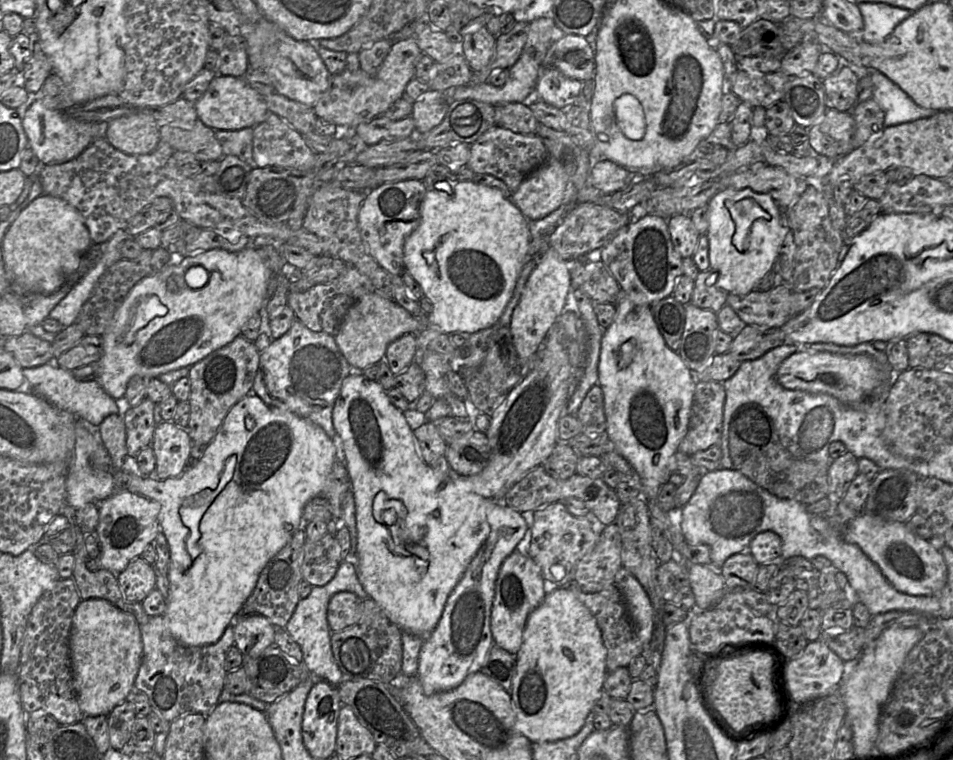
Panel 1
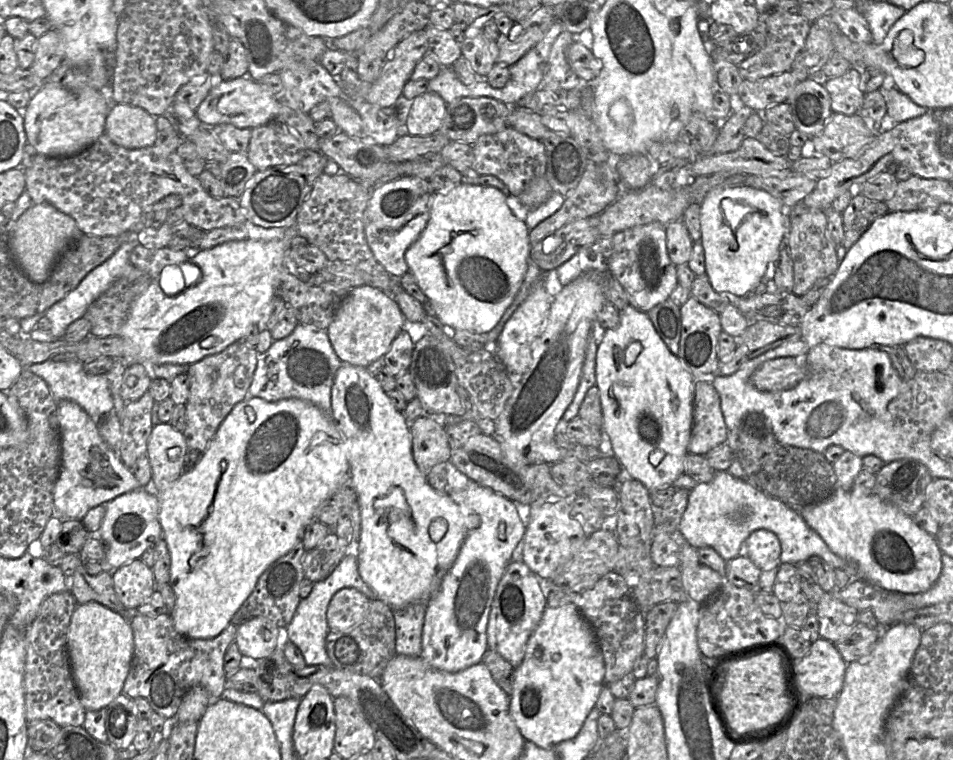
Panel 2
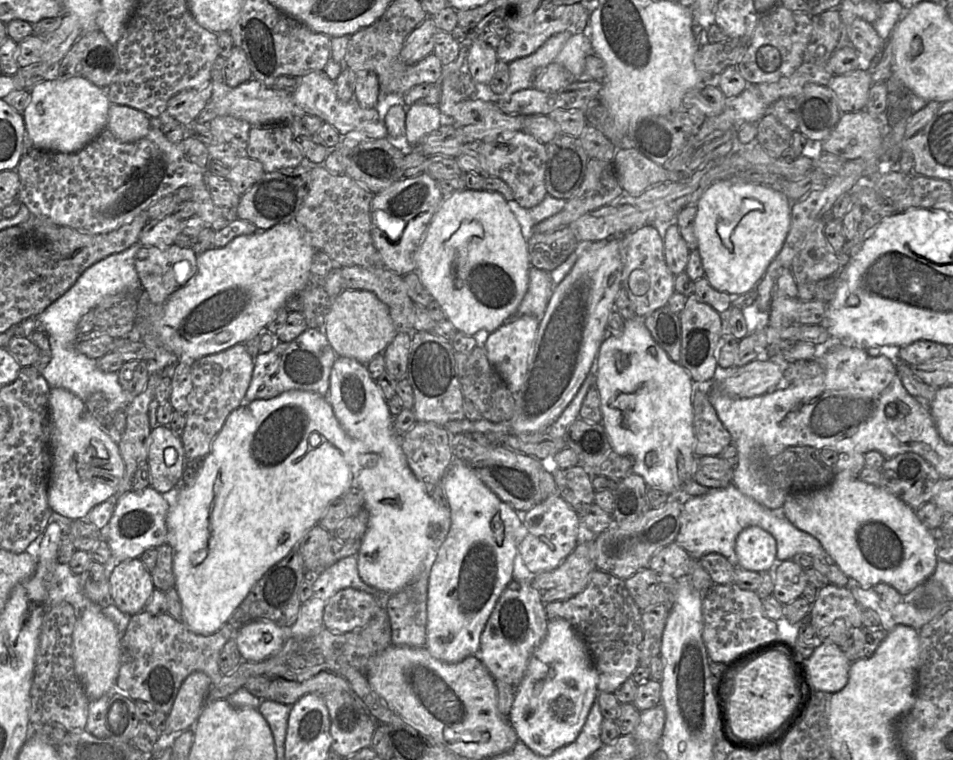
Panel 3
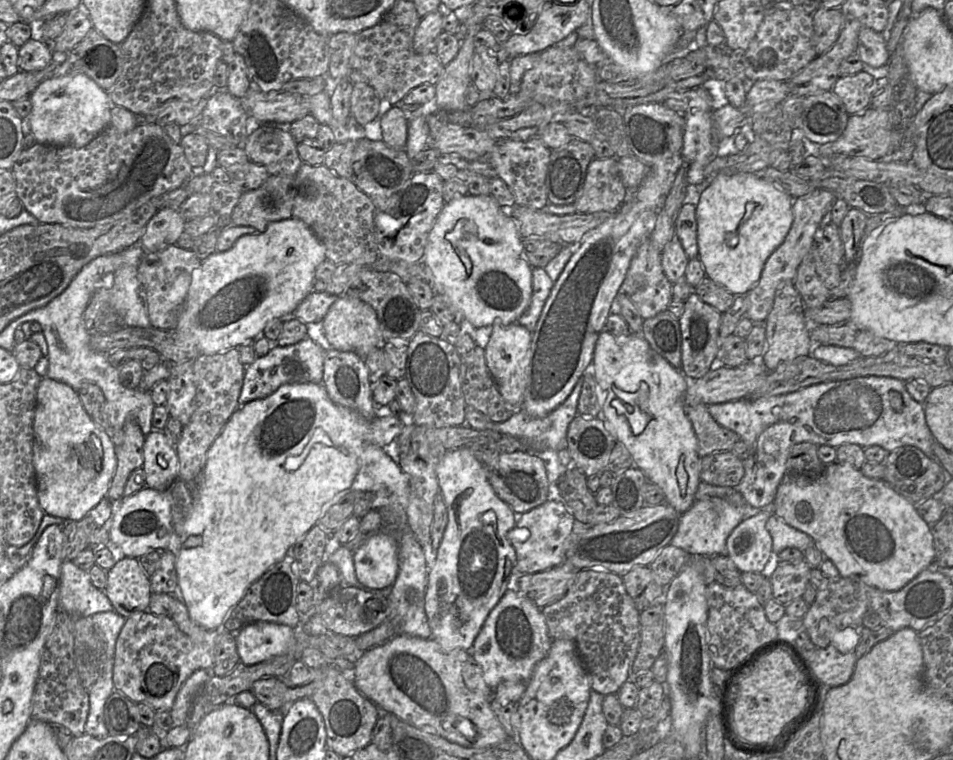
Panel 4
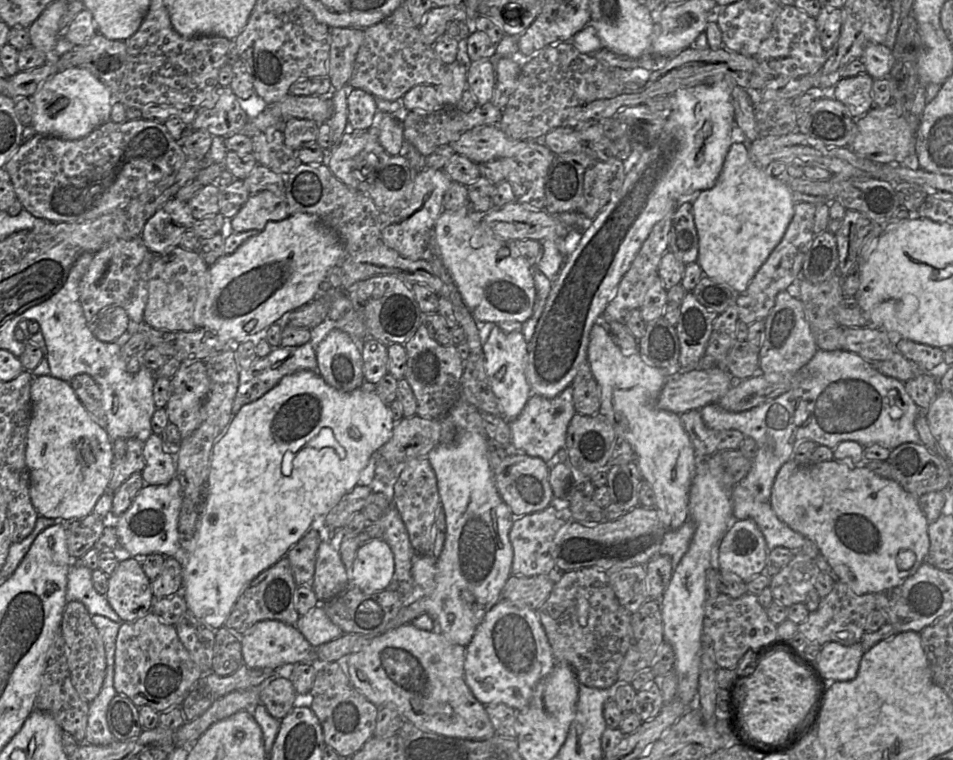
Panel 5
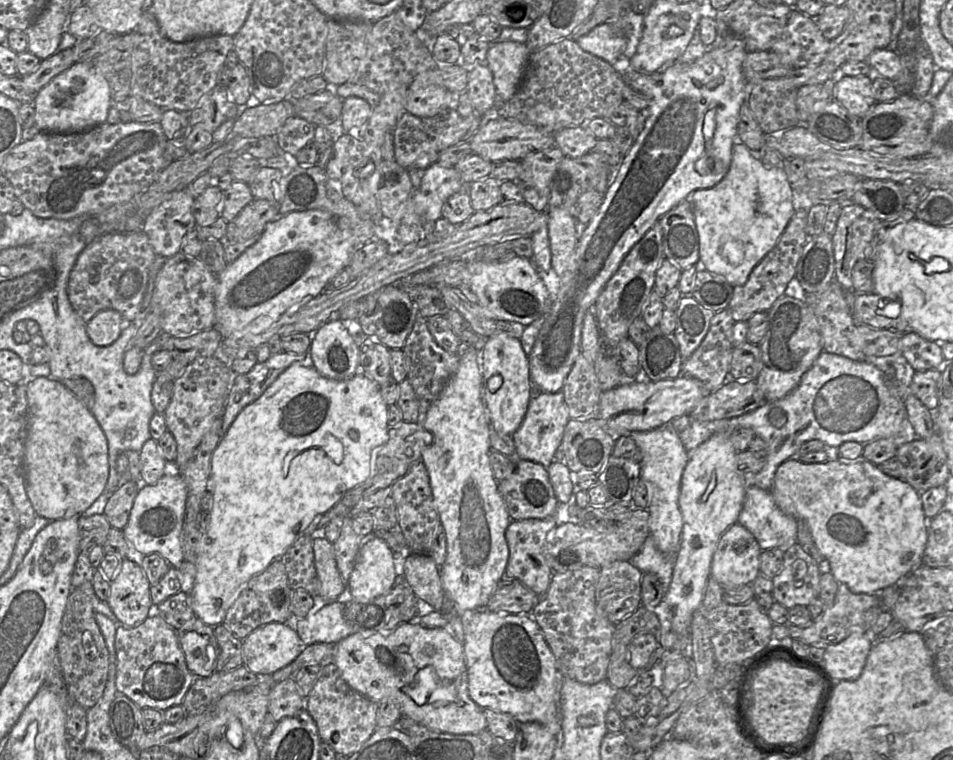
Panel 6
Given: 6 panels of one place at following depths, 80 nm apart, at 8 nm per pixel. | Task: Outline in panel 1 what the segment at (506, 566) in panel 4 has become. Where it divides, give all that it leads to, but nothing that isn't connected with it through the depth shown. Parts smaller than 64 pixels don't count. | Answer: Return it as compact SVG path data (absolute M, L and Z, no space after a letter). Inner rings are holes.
M503 501L492 503L486 518L491 529L487 540L450 593L436 627L423 640L417 677L426 695L451 690L479 671L494 644L490 616L496 579L503 561L524 537L527 524L520 512L506 506Z

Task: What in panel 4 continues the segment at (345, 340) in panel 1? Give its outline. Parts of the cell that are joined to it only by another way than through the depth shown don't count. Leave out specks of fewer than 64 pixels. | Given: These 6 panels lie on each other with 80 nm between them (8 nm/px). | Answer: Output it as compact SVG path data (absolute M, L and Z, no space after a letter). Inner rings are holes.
M346 294L338 296L324 316L322 324L332 349L354 352L363 359L373 349L383 348L386 342L373 307L359 298Z

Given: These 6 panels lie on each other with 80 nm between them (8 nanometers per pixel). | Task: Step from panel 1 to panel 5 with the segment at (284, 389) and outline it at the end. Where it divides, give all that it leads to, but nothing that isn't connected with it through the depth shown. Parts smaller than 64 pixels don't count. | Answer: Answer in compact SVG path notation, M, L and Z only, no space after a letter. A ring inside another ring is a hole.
M310 342L301 346L274 348L269 355L258 358L249 368L240 369L239 386L232 406L232 415L236 415L245 404L261 398L284 376L301 370L317 371L316 351Z

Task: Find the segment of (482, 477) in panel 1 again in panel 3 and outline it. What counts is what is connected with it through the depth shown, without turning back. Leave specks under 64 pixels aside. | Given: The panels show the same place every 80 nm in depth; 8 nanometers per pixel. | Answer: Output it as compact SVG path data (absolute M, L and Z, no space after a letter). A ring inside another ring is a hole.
M620 237L593 241L591 247L577 259L566 277L554 287L539 324L534 348L528 361L526 380L520 390L513 394L513 413L508 421L511 433L520 435L544 432L572 401L597 357L605 337L609 315L616 310L615 299L622 288L622 271ZM338 357L330 374L328 401L340 425L350 437L349 465L353 474L351 487L357 487L364 496L364 508L369 513L368 528L356 555L361 580L388 594L394 594L410 584L422 571L430 550L438 553L451 527L449 507L439 506L427 493L408 466L400 435L394 429L387 400L381 388L370 376L367 365L352 358ZM439 524L441 533L436 539L428 536L428 527Z

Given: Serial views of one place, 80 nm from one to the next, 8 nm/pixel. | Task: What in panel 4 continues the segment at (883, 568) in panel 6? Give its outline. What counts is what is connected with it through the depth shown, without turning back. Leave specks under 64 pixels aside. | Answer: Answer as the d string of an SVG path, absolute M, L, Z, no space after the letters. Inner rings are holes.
M834 462L826 466L824 471L817 476L787 473L777 488L776 497L772 504L772 512L789 526L810 536L813 542L822 551L825 558L832 561L837 567L842 578L851 578L868 587L877 588L883 591L898 591L923 570L933 567L935 550L931 526L919 515L916 505L894 491L884 480L868 478L864 476L860 470L855 469L848 464L838 464Z

